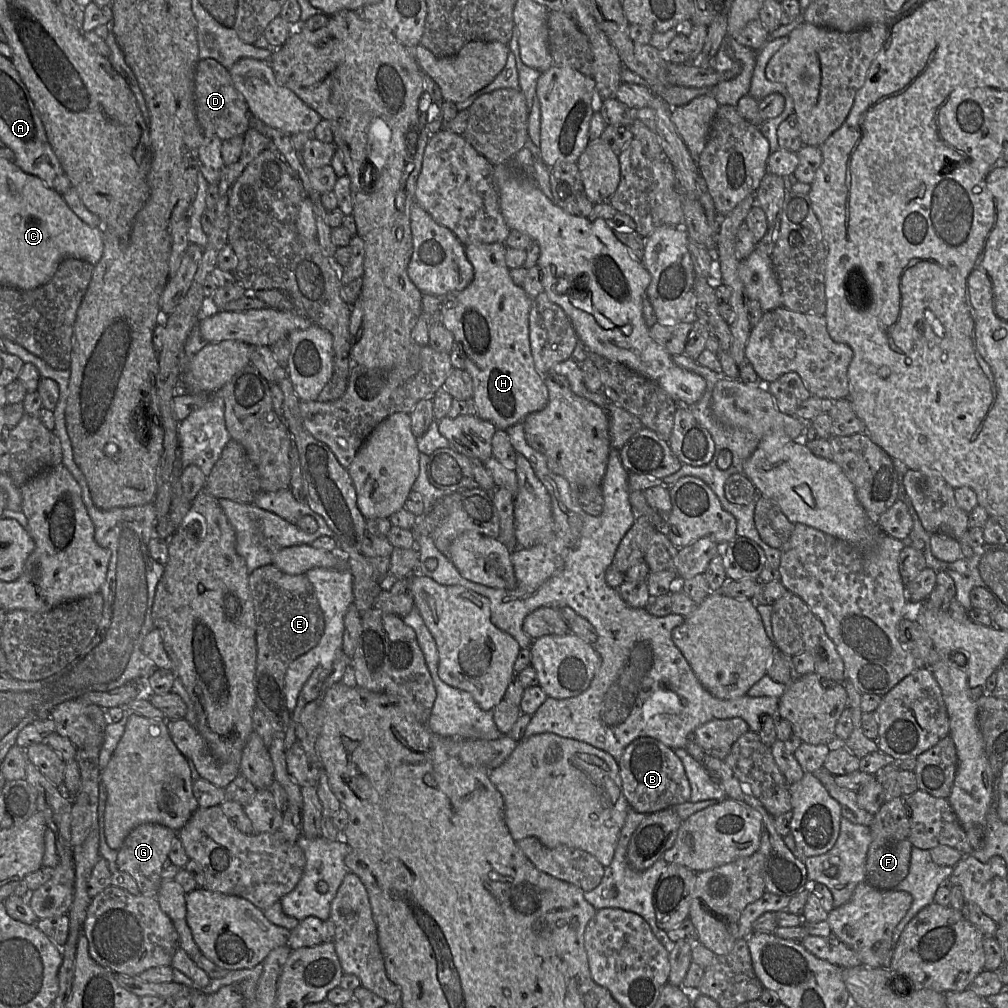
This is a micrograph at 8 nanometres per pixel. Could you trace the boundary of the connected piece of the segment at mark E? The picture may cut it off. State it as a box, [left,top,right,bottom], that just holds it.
[248,564,325,732]

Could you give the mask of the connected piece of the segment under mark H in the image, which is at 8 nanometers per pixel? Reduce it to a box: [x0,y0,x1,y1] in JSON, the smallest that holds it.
[440,243,548,431]

